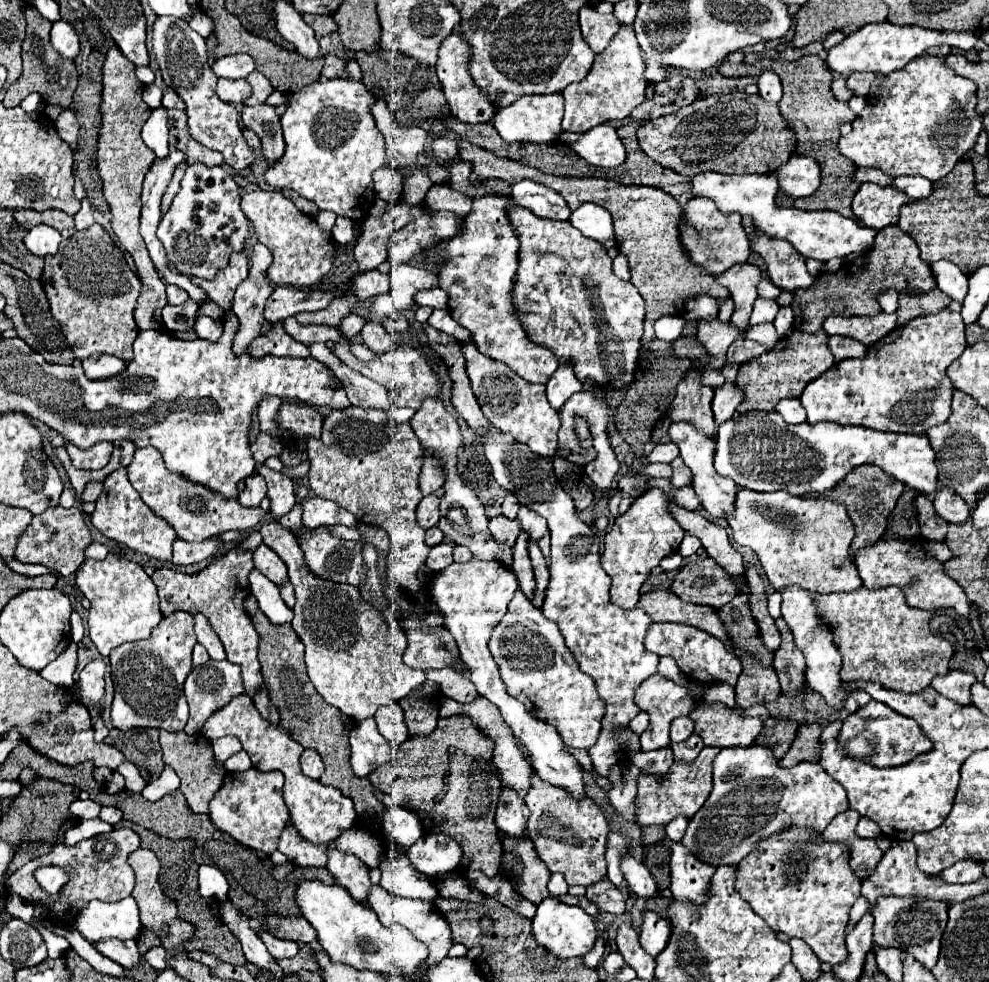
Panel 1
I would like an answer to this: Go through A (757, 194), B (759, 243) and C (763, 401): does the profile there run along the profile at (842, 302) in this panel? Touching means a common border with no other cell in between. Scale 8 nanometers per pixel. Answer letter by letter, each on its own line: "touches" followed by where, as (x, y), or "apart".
A: touches (873, 243)
B: touches (805, 287)
C: touches (807, 331)

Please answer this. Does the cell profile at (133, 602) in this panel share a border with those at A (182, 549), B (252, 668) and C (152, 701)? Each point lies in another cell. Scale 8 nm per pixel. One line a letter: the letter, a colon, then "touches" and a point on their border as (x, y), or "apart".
A: apart
B: touches (157, 596)
C: touches (137, 640)

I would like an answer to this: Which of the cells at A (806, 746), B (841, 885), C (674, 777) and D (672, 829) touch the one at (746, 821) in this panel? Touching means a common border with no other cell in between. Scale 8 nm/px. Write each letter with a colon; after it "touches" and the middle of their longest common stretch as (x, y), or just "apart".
A: touches (796, 764)
B: touches (753, 849)
C: touches (712, 784)
D: touches (685, 830)

